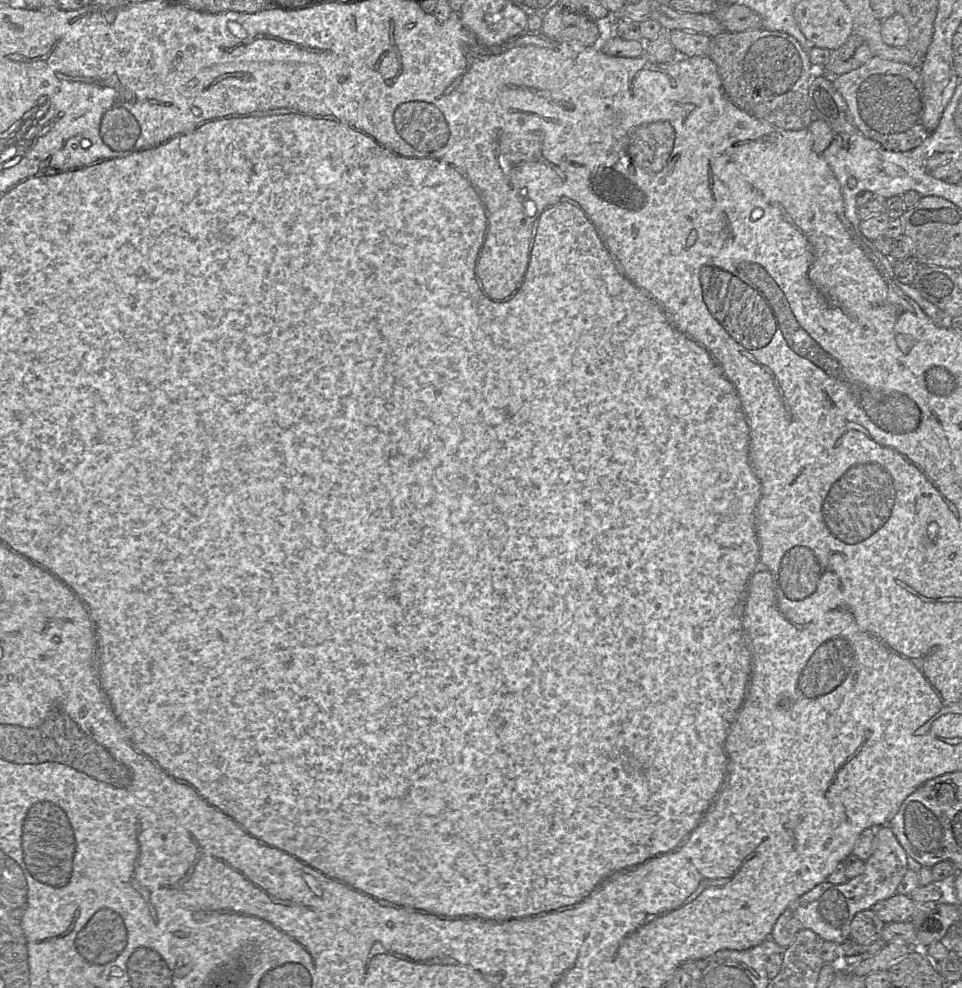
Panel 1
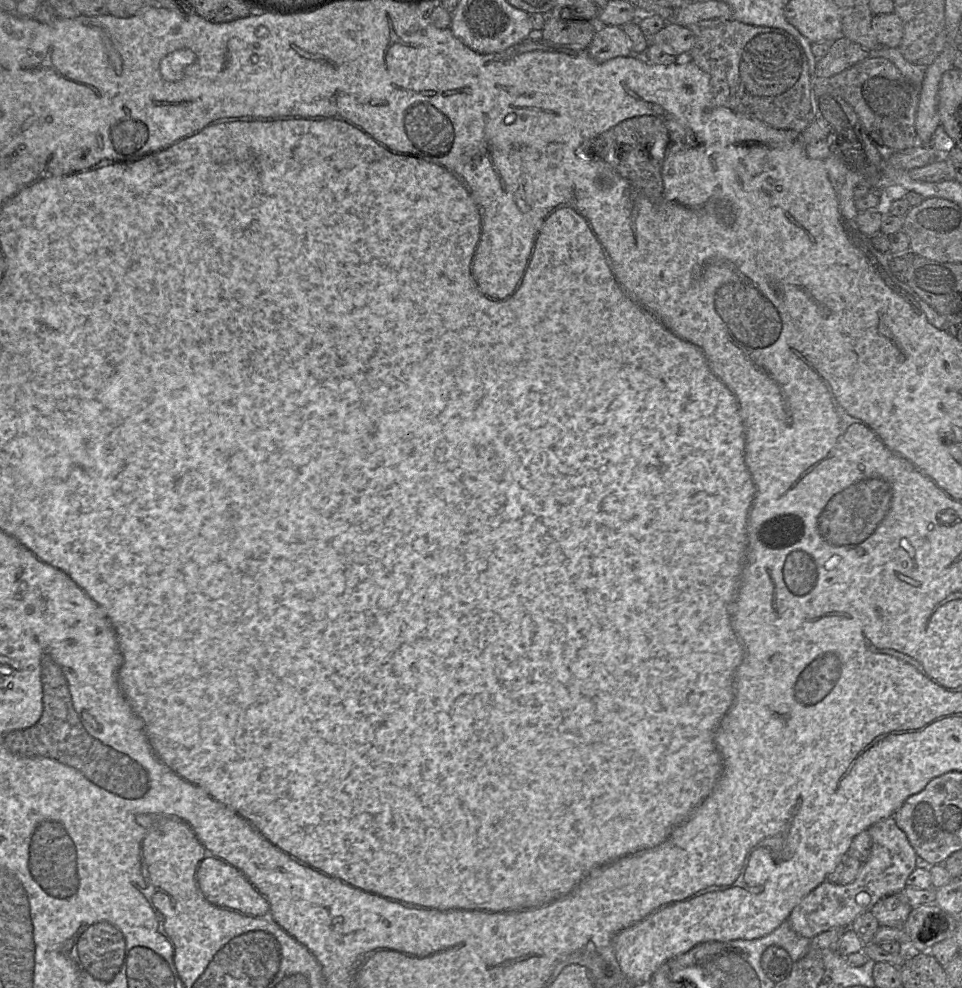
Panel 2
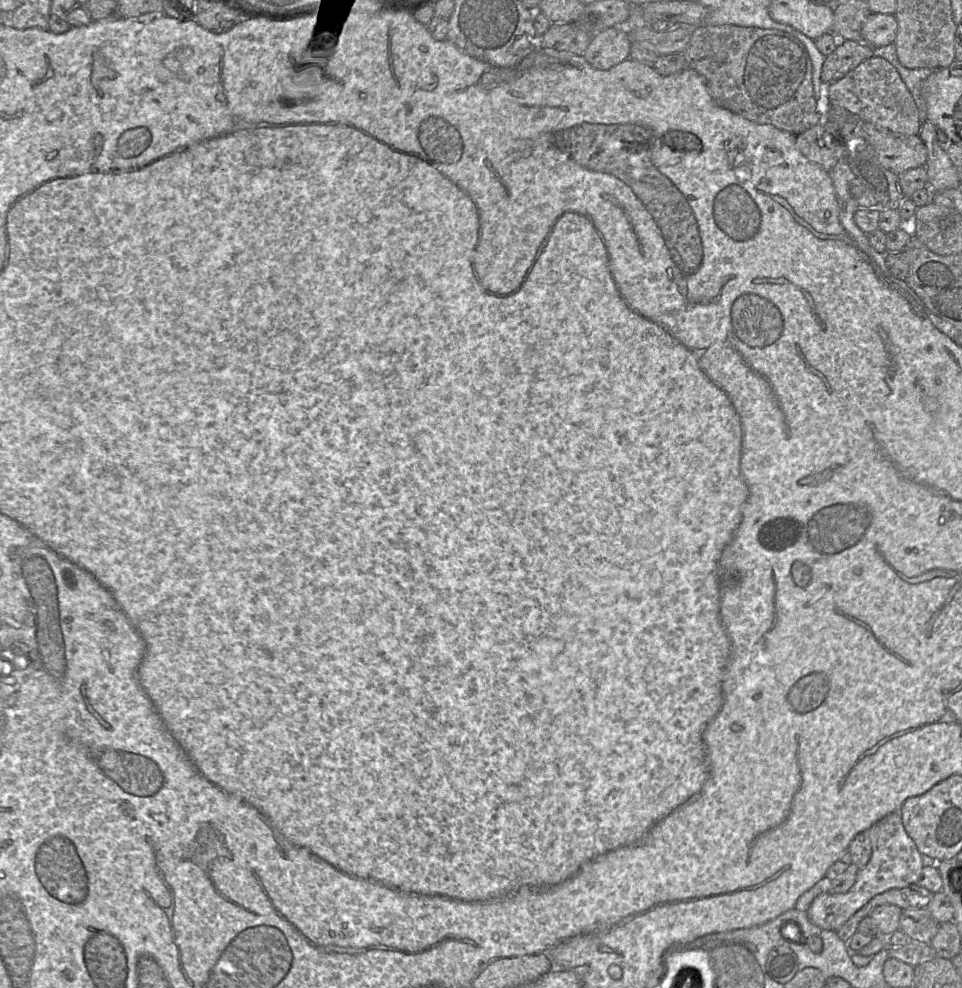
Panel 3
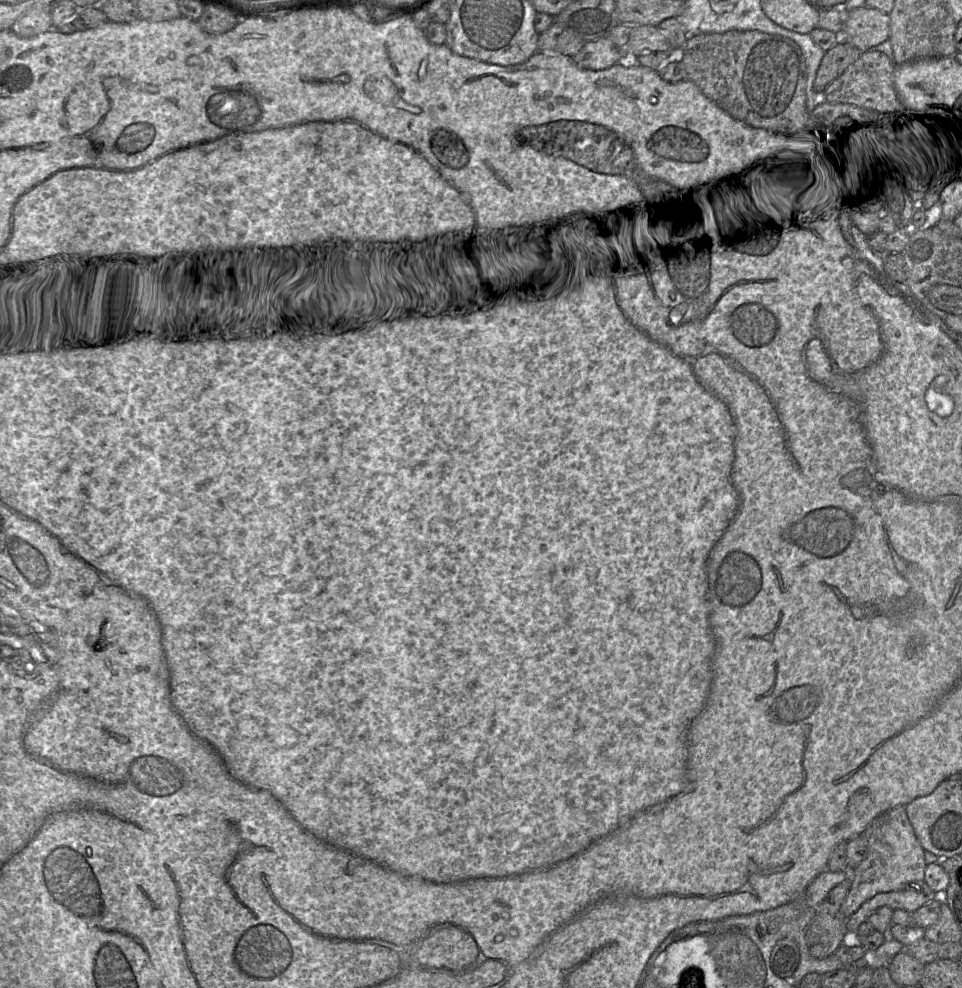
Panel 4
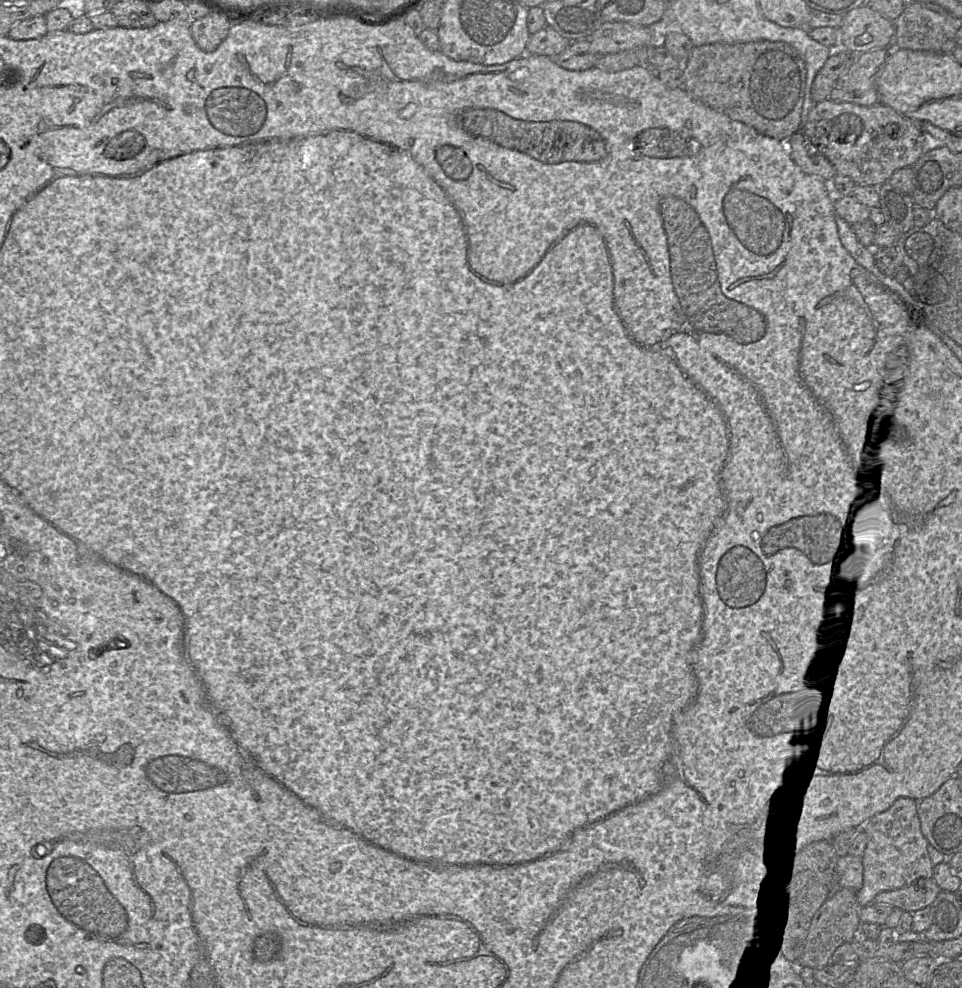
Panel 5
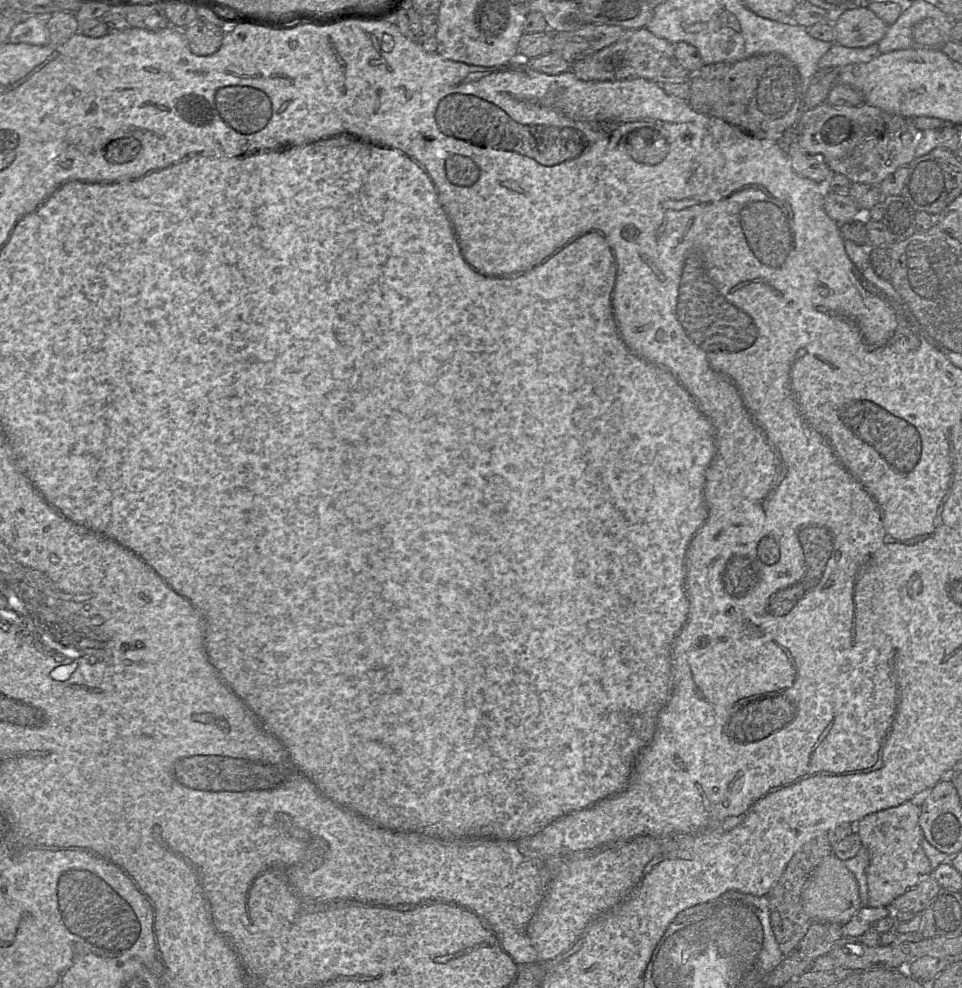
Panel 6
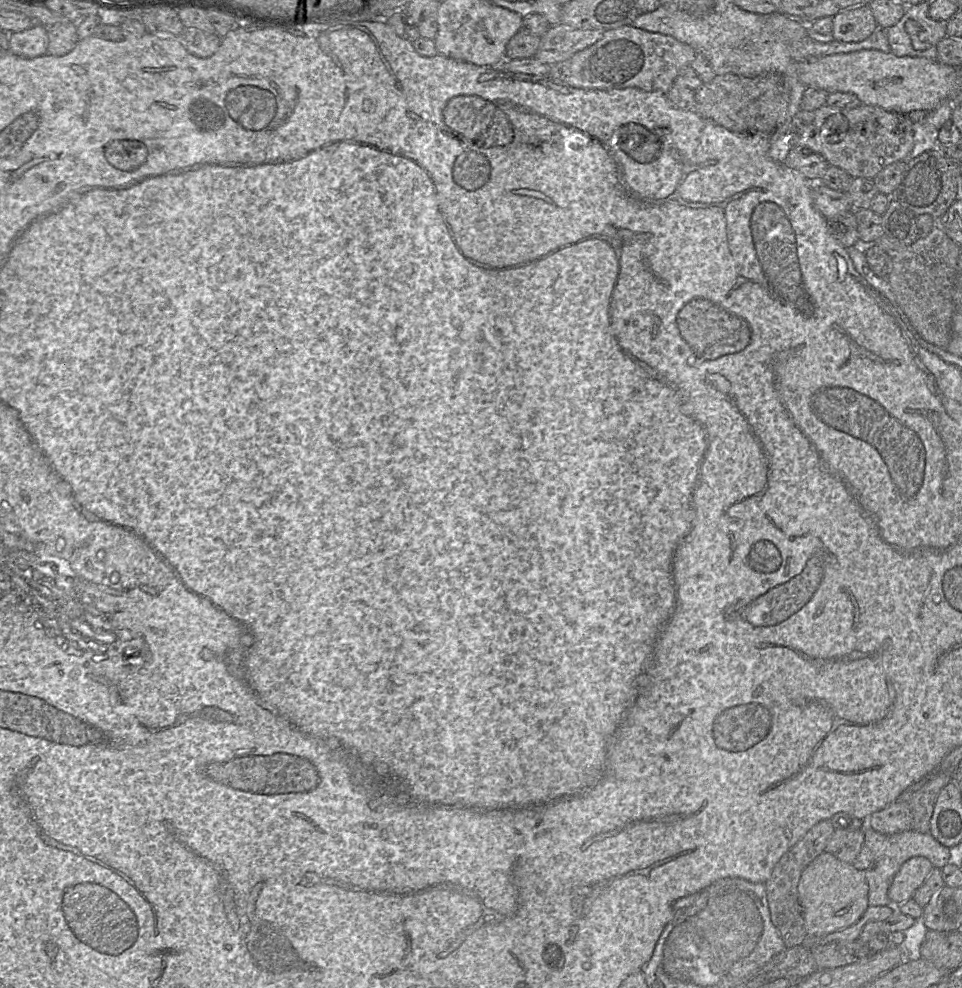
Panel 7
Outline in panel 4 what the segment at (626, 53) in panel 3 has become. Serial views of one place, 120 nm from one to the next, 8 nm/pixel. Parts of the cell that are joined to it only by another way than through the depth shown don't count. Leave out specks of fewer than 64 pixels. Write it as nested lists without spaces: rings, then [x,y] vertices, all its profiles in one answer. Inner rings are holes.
[[[602,37],[586,42],[581,50],[571,58],[579,68],[597,71],[619,63],[623,57],[624,54],[609,37]]]

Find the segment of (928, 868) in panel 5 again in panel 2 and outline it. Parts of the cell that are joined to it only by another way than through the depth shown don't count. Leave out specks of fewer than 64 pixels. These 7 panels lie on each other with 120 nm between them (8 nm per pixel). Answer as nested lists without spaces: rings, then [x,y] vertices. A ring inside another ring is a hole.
[[[893,817],[873,824],[868,831],[872,839],[871,852],[868,859],[862,864],[855,880],[845,885],[831,883],[825,880],[793,908],[787,921],[797,935],[811,939],[832,928],[850,928],[857,916],[870,911],[872,906],[879,900],[894,895],[906,888],[907,878],[917,868],[917,854],[911,846],[906,834],[896,825]]]

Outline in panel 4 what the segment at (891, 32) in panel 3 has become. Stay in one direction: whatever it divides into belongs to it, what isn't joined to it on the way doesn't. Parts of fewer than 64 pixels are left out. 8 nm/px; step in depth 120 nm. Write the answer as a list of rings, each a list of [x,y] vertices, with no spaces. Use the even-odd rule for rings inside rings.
[[[860,6],[849,11],[841,38],[862,52],[889,40],[890,17],[884,12]]]

